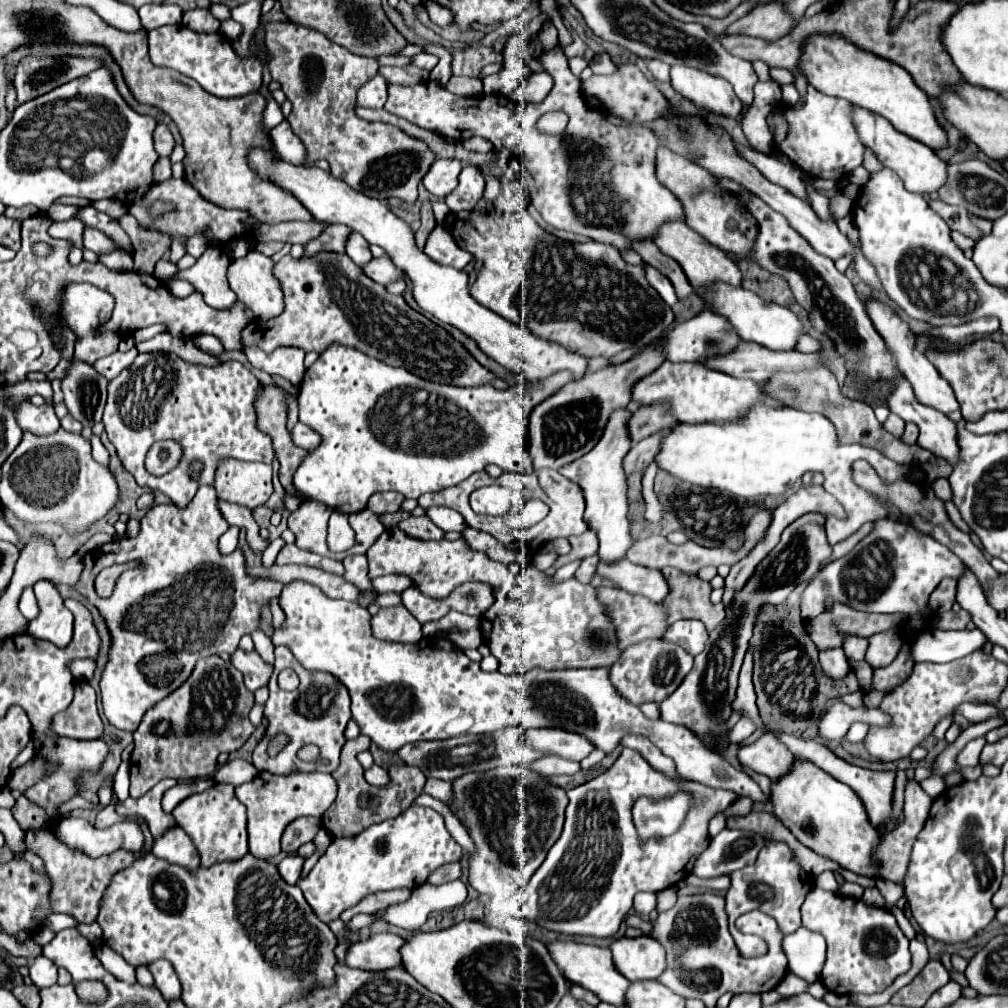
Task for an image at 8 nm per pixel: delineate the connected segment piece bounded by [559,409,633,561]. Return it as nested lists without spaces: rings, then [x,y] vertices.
[[[615,409],[613,415],[607,421],[607,427],[599,439],[599,443],[579,461],[573,461],[559,469],[561,475],[575,481],[587,501],[585,509],[585,521],[591,529],[597,531],[599,537],[599,557],[603,561],[617,561],[623,559],[627,549],[633,545],[631,533],[629,533],[629,521],[627,521],[627,479],[623,473],[623,457],[631,449],[633,441],[627,431],[627,423],[631,419],[629,409]]]

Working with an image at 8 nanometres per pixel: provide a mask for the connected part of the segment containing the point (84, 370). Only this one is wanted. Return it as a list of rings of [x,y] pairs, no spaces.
[[[71,359],[67,375],[61,379],[61,389],[69,413],[81,421],[83,427],[93,427],[95,421],[101,421],[107,399],[107,379],[97,373],[93,365]]]

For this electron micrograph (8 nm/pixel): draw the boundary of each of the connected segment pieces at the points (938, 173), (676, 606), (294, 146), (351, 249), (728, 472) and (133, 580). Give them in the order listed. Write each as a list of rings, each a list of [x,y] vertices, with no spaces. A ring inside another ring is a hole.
[[[853,107],[853,127],[855,127],[863,147],[871,149],[877,155],[877,159],[883,163],[883,167],[893,169],[905,183],[905,189],[909,189],[913,193],[929,195],[945,185],[947,163],[943,159],[939,159],[935,155],[935,151],[929,149],[927,145],[923,145],[921,141],[915,141],[915,139],[907,137],[905,133],[897,131],[885,117],[875,115],[861,107]]]
[[[663,571],[663,577],[669,583],[669,593],[663,599],[669,625],[679,619],[699,619],[711,631],[725,619],[723,607],[709,601],[711,585],[707,581],[677,571]]]
[[[284,120],[277,127],[273,127],[269,131],[269,137],[277,149],[277,153],[283,157],[283,161],[291,163],[291,165],[309,165],[307,163],[307,149],[301,143],[301,139],[291,131],[289,123]]]
[[[351,233],[347,237],[347,255],[351,257],[351,261],[355,265],[363,265],[365,261],[371,261],[371,251],[369,251],[369,243],[359,235],[359,233]]]
[[[763,403],[753,405],[745,415],[741,415],[737,421],[729,421],[723,425],[717,423],[679,423],[675,425],[665,437],[661,437],[659,453],[655,455],[655,463],[661,471],[667,471],[669,475],[699,485],[703,489],[715,487],[719,491],[727,491],[741,497],[757,497],[757,495],[781,495],[787,485],[793,485],[803,473],[807,471],[821,471],[825,481],[823,487],[829,491],[847,511],[847,519],[827,519],[827,541],[829,545],[835,545],[839,541],[845,541],[851,537],[863,523],[875,521],[881,517],[887,517],[885,509],[881,507],[881,501],[887,503],[887,499],[871,495],[869,491],[861,489],[851,479],[851,463],[855,459],[865,459],[871,465],[875,465],[875,471],[885,481],[897,481],[897,479],[913,479],[913,469],[897,465],[895,461],[889,461],[883,453],[877,453],[877,449],[863,447],[863,445],[839,445],[833,423],[823,417],[821,413],[803,413],[797,409],[785,409],[785,407],[767,407]]]
[[[201,485],[191,505],[177,509],[175,505],[153,505],[147,515],[141,519],[141,531],[137,537],[119,539],[103,545],[83,557],[83,571],[79,581],[73,585],[107,623],[111,633],[109,659],[101,673],[101,701],[107,721],[123,731],[135,731],[145,715],[145,709],[153,707],[161,697],[167,697],[183,681],[187,681],[193,665],[199,657],[215,653],[233,653],[239,639],[247,633],[253,633],[259,627],[259,611],[273,595],[281,595],[281,583],[273,579],[255,579],[245,571],[245,555],[241,549],[235,549],[229,555],[221,555],[217,543],[219,537],[229,529],[227,521],[221,517],[215,503],[215,489]],[[139,561],[137,569],[123,571],[115,583],[111,597],[103,599],[95,593],[95,577],[101,569],[115,565]]]

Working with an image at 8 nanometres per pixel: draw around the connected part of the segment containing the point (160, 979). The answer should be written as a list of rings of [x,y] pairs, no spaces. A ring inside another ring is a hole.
[[[165,959],[155,961],[149,965],[149,971],[153,973],[155,985],[167,1001],[175,1001],[181,997],[181,985],[179,985],[177,973],[175,973],[173,965],[169,965],[169,961],[165,961]]]

